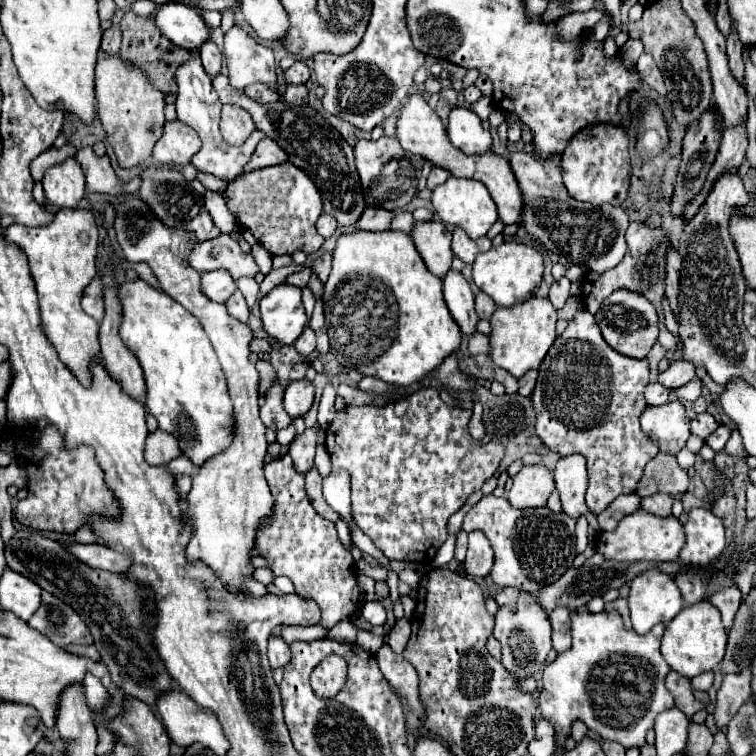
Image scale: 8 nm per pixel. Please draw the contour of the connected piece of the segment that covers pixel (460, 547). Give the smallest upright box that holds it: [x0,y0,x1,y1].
[454,529,468,561]

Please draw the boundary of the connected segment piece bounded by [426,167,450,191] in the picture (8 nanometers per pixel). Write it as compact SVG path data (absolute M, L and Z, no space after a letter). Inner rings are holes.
M432 167L430 175L428 175L428 181L426 181L426 187L432 191L432 189L436 189L438 185L442 185L448 177L450 177L448 171L444 171L444 169L440 169L440 167Z

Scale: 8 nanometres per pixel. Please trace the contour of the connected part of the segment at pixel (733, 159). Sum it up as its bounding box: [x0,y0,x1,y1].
[686,121,748,219]

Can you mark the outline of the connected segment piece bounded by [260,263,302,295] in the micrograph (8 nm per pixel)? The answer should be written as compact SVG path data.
M290 265L290 267L286 267L286 269L272 269L266 277L264 277L264 281L260 283L260 293L262 295L266 295L266 293L270 293L276 285L280 285L280 283L284 283L286 281L286 277L290 275L290 273L294 273L294 271L300 271L302 267L298 267L298 265Z

